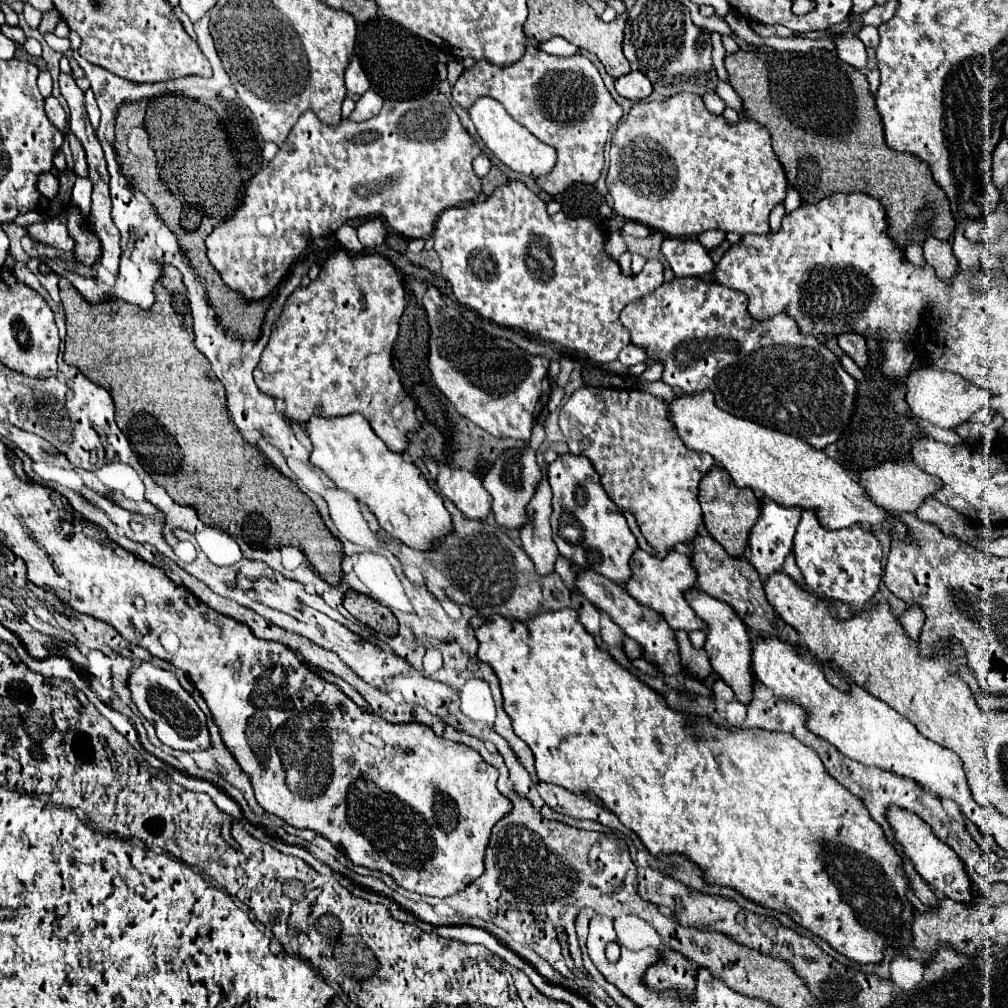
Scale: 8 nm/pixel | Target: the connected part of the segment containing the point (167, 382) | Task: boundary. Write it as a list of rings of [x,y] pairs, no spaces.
[[[169,263],[163,265],[163,275],[159,277],[159,283],[155,283],[155,307],[151,307],[151,311],[131,307],[131,303],[123,303],[123,299],[115,297],[99,301],[97,305],[85,303],[83,295],[79,295],[65,277],[59,277],[59,289],[67,317],[63,359],[65,363],[79,367],[91,381],[111,393],[115,401],[115,421],[131,445],[137,445],[137,459],[153,481],[161,485],[175,503],[193,507],[205,525],[221,529],[233,539],[241,539],[259,549],[263,549],[265,543],[267,547],[299,547],[311,567],[327,583],[337,585],[341,579],[343,549],[321,523],[317,507],[229,423],[225,389],[213,375],[207,357],[195,347],[191,309],[187,307],[187,287],[183,287],[181,273]]]

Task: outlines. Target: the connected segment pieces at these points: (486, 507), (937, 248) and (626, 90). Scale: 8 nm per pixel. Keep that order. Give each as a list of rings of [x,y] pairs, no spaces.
[[[441,465],[437,487],[469,519],[485,519],[491,511],[491,495],[481,485],[481,479],[463,467]]]
[[[927,239],[927,243],[923,243],[923,253],[925,253],[925,261],[935,267],[937,275],[941,279],[949,279],[957,267],[959,267],[959,259],[953,253],[953,247],[949,241],[941,241],[941,239]]]
[[[629,71],[627,75],[619,77],[615,81],[615,89],[621,97],[625,99],[631,99],[631,101],[641,101],[645,97],[651,95],[653,87],[651,87],[651,81],[647,79],[647,75],[643,75],[641,71]]]

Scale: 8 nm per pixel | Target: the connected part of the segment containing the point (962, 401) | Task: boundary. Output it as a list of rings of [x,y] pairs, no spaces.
[[[919,367],[907,377],[907,405],[911,407],[911,413],[943,429],[955,429],[957,425],[969,421],[969,417],[973,417],[981,407],[987,405],[989,397],[989,391],[975,387],[957,373]]]

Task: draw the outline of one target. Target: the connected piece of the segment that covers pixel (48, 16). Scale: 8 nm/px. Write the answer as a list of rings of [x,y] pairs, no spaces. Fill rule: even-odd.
[[[55,8],[49,10],[50,12],[45,12],[42,15],[41,23],[38,27],[38,30],[41,34],[45,34],[47,32],[53,32],[54,28],[56,27],[57,23],[60,21],[61,15]]]

